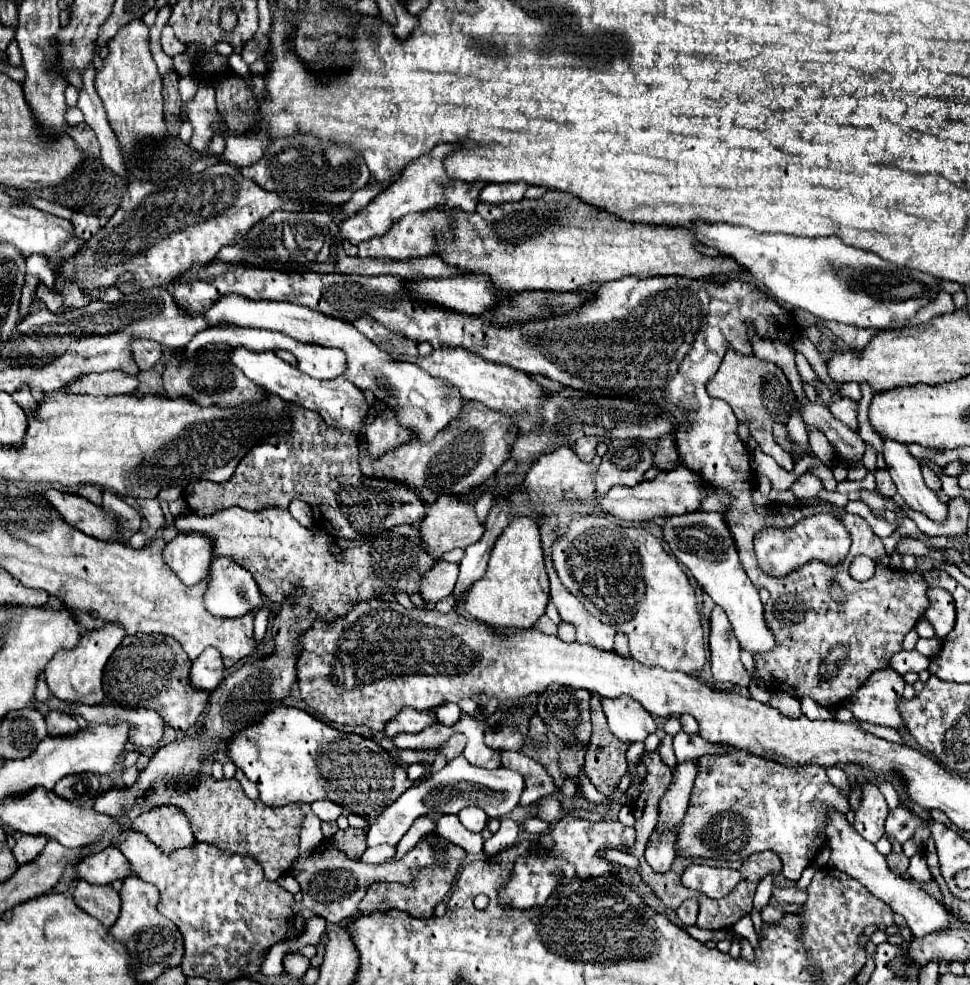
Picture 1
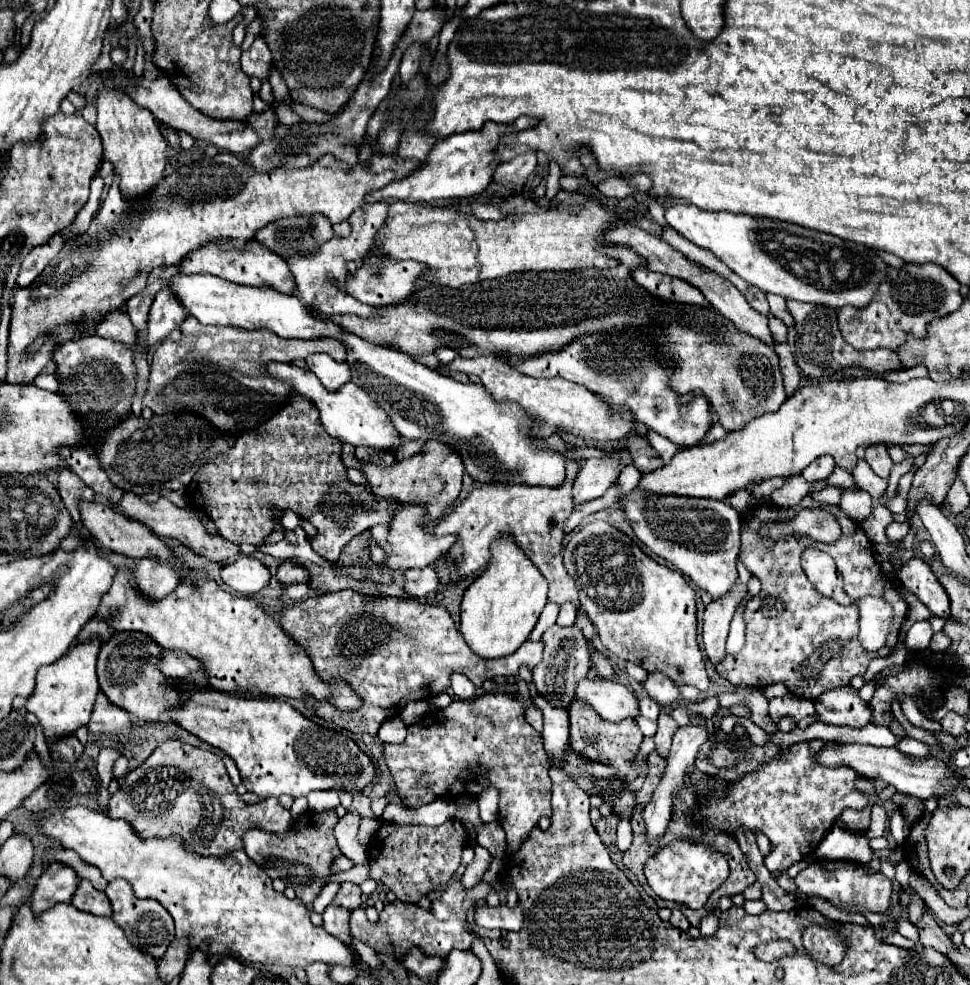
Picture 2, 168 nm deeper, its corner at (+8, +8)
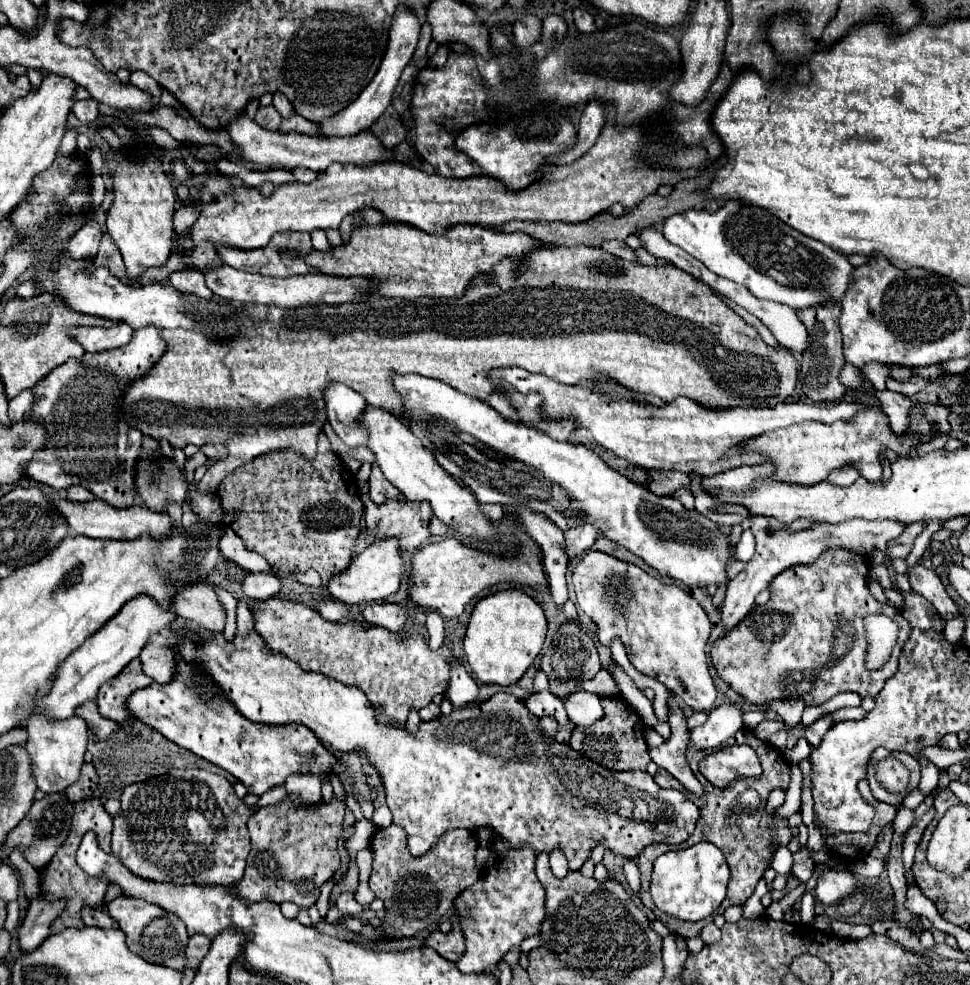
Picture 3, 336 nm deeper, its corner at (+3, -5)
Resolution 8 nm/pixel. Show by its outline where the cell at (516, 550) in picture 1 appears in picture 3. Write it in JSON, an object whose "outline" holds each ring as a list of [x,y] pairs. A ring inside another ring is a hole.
{"outline":[[[505,590],[477,602],[465,634],[465,656],[473,676],[481,684],[511,686],[541,654],[547,634],[547,620],[541,606],[521,590]]]}

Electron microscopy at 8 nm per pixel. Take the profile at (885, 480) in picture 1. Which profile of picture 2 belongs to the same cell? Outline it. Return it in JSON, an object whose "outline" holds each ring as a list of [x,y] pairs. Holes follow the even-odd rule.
{"outline":[[[882,445],[870,447],[870,449],[866,451],[866,457],[864,457],[864,459],[868,461],[868,465],[872,467],[872,471],[874,471],[876,475],[880,475],[882,479],[888,479],[888,477],[890,477],[890,469],[894,467],[894,461],[890,459],[886,447],[882,447]]]}

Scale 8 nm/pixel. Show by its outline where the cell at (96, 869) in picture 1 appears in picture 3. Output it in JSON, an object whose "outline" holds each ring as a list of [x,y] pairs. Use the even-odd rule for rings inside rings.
{"outline":[[[35,898],[29,904],[29,910],[19,926],[19,948],[21,952],[33,952],[41,946],[41,942],[49,936],[51,922],[59,916],[65,902],[47,902],[43,898]]]}

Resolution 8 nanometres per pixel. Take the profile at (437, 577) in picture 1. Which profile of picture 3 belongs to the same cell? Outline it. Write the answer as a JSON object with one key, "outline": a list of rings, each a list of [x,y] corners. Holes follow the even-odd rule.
{"outline":[[[375,602],[375,604],[369,604],[361,612],[361,616],[367,626],[381,626],[381,628],[387,628],[389,632],[399,632],[405,626],[407,610],[401,608],[399,604]]]}

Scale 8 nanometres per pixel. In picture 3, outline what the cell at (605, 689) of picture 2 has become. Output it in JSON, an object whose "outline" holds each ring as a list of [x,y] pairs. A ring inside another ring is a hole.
{"outline":[[[575,692],[569,694],[565,700],[565,710],[569,720],[575,726],[591,726],[593,722],[597,722],[603,716],[603,708],[601,708],[601,698],[597,694],[589,694],[589,692]]]}

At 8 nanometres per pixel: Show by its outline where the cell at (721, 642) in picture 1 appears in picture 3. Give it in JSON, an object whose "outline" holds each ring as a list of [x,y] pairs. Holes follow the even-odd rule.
{"outline":[[[753,518],[751,524],[751,532],[755,536],[757,548],[753,558],[745,564],[743,572],[737,574],[737,578],[733,578],[727,584],[727,594],[725,600],[721,604],[721,614],[723,614],[723,624],[725,630],[731,630],[735,624],[739,624],[743,620],[743,616],[747,616],[747,612],[753,608],[755,604],[755,596],[765,590],[769,586],[769,582],[781,574],[787,568],[793,568],[797,564],[813,564],[817,560],[817,556],[821,552],[825,552],[827,548],[845,548],[849,552],[857,552],[857,554],[869,554],[873,548],[885,550],[887,542],[901,536],[901,532],[905,530],[903,522],[897,520],[847,520],[843,524],[817,524],[811,526],[807,530],[775,530],[771,528],[767,518]]]}

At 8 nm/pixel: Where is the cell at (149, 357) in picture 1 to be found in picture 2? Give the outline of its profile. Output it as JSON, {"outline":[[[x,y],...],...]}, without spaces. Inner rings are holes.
{"outline":[[[114,311],[112,315],[108,315],[108,319],[98,325],[98,335],[120,341],[128,347],[136,343],[136,329],[124,311]]]}

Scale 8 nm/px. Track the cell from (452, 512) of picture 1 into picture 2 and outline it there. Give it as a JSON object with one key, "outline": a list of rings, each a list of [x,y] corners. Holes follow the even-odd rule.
{"outline":[[[402,505],[392,523],[390,523],[390,535],[388,535],[388,541],[392,543],[392,553],[388,555],[388,559],[384,561],[388,567],[396,569],[410,569],[410,567],[426,567],[430,563],[434,563],[438,559],[438,555],[446,553],[452,543],[456,541],[456,535],[434,535],[430,527],[422,525],[422,519],[426,515],[426,507],[422,505]]]}

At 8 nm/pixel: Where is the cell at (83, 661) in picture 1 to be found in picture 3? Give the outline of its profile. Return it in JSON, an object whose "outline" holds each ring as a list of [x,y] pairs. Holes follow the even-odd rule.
{"outline":[[[35,714],[29,718],[27,726],[27,744],[25,750],[31,760],[31,772],[35,778],[35,784],[41,792],[53,794],[53,792],[63,792],[67,786],[79,780],[79,772],[83,766],[83,754],[87,750],[87,724],[71,716],[67,720],[57,720],[49,722],[47,718]]]}

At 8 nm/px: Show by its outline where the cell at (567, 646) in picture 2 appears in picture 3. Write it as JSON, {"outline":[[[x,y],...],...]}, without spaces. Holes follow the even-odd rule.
{"outline":[[[563,622],[553,634],[549,646],[545,648],[541,656],[541,670],[551,680],[551,692],[555,696],[567,698],[571,692],[575,692],[575,688],[583,680],[591,680],[601,670],[599,654],[597,654],[593,638],[587,632],[583,632],[583,628],[577,622]]]}

